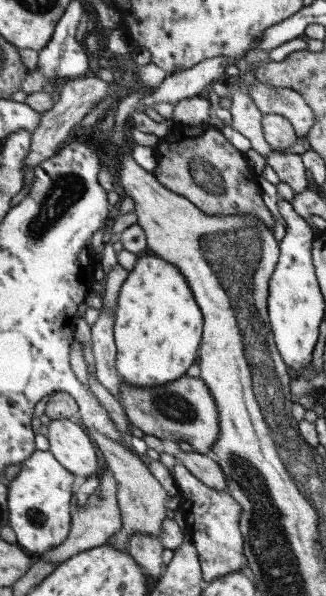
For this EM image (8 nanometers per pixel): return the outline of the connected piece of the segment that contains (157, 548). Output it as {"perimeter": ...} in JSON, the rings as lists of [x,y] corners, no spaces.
{"perimeter":[[[134,534],[130,538],[130,546],[126,552],[142,568],[142,574],[146,578],[158,580],[162,576],[162,568],[164,568],[162,560],[160,560],[162,550],[164,550],[164,546],[160,544],[160,540],[154,540],[154,538],[148,538],[142,534]]]}

